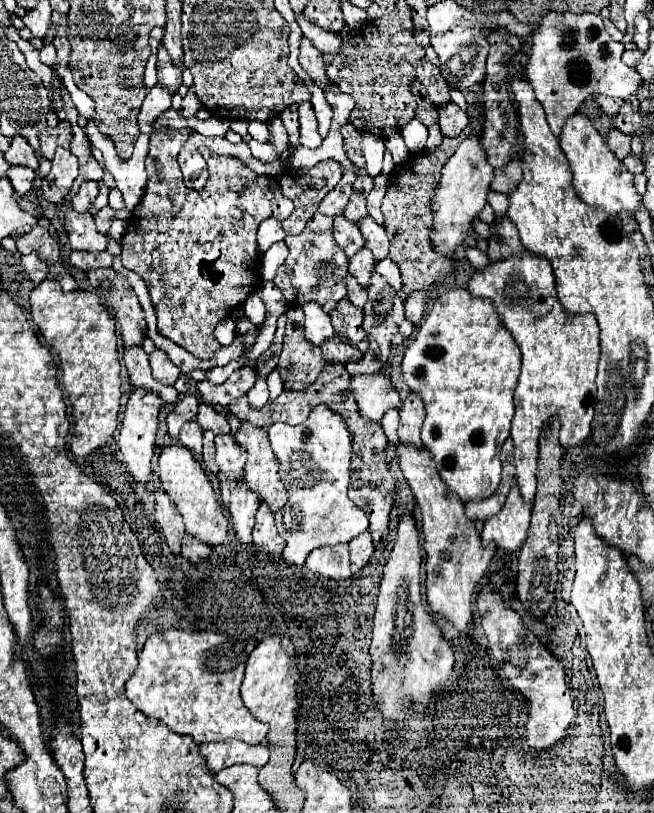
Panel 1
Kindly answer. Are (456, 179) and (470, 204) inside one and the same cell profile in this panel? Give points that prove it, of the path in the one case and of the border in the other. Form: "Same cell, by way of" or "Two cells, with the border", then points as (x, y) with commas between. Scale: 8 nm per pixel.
Same cell, by way of (465, 191)

